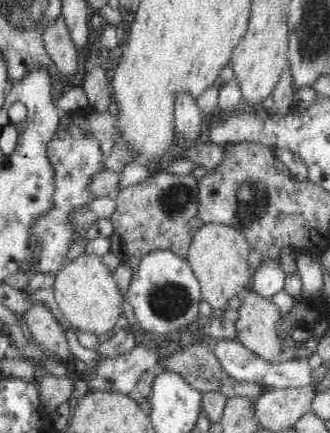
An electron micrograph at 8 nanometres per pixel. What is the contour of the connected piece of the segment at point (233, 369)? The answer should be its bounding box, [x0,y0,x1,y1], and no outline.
[210,340,314,388]

